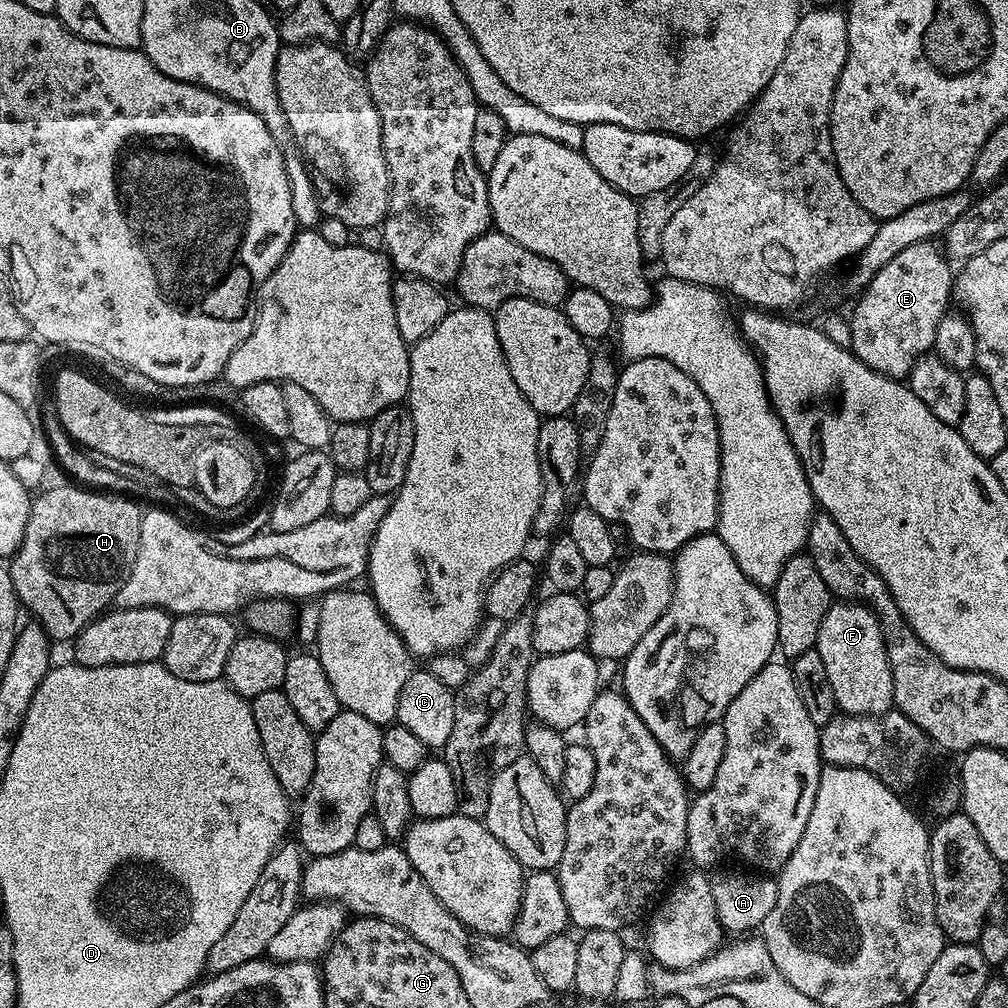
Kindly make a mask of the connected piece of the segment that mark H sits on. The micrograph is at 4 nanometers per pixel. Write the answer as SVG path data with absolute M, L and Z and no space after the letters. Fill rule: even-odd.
M68 484L61 488L45 487L39 493L41 496L31 501L24 537L20 549L11 557L8 573L17 601L23 607L25 604L36 615L33 616L35 623L43 628L46 635L53 641L72 642L90 621L95 620L115 601L118 590L122 590L138 558L142 508L139 508L141 505L135 499L120 494L105 494L100 490Z

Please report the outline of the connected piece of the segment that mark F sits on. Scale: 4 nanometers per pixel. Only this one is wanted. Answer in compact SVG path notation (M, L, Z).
M836 602L818 630L816 647L834 686L836 707L850 716L878 716L893 707L892 671L878 618L863 602Z

